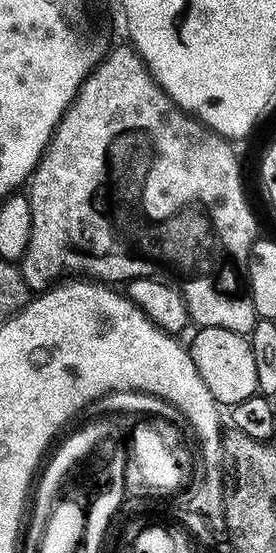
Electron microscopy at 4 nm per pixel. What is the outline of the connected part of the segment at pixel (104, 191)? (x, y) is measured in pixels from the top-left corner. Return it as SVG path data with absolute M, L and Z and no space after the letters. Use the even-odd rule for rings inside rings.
M123 42L112 52L110 49L79 87L75 101L65 110L55 135L31 173L31 233L21 261L27 287L38 294L52 287L62 272L75 272L71 274L99 282L130 282L141 276L155 278L160 274L176 276L171 278L187 280L181 284L181 291L192 325L221 326L233 330L233 334L250 337L257 313L244 280L257 233L255 216L247 205L243 180L239 177L239 160L231 148L234 148L232 141L205 127L168 98L130 43ZM91 136L163 136L163 160L151 161L147 152L94 156L99 144ZM226 276L227 292L219 281Z

